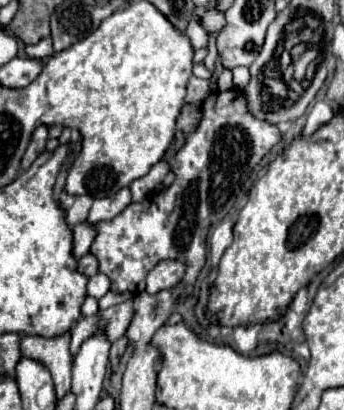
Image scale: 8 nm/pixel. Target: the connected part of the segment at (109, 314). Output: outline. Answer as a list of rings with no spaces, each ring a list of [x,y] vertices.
[[[131,300],[121,302],[117,306],[101,310],[99,314],[103,314],[103,318],[107,318],[107,336],[111,338],[111,342],[115,342],[125,334],[127,326],[129,326],[129,320],[133,314],[133,302]]]

